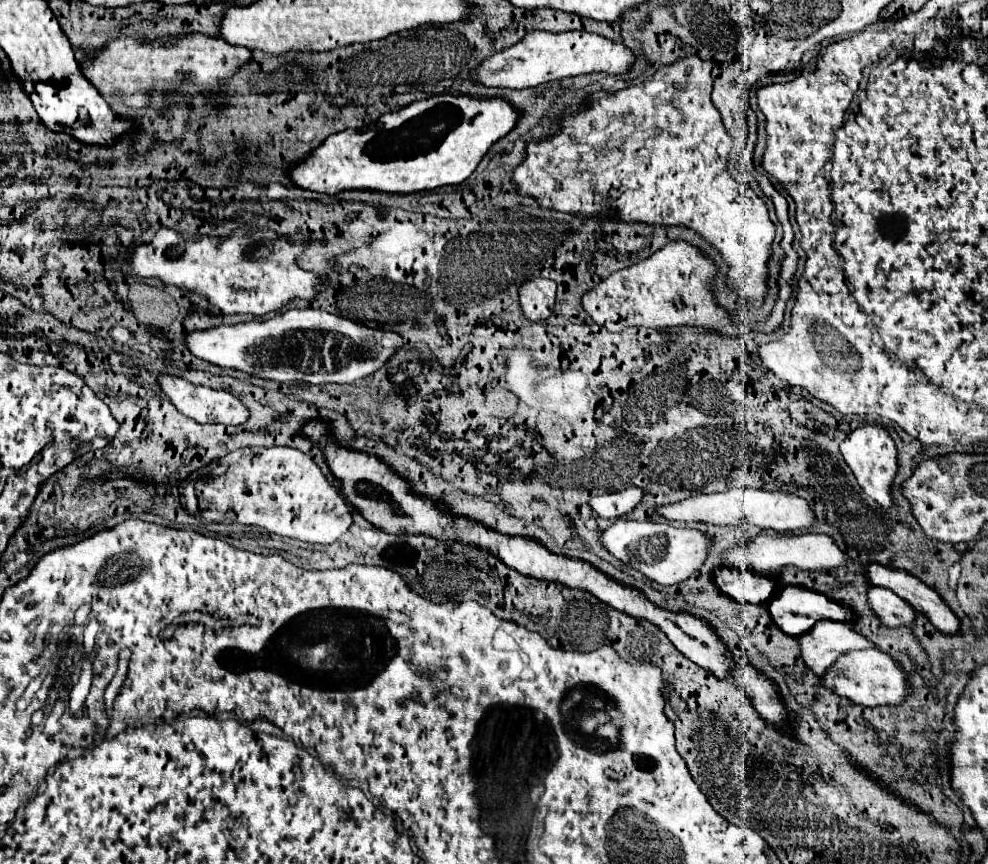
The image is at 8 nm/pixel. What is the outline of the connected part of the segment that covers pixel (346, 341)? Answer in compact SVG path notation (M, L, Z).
M306 308L288 310L262 322L252 320L234 326L196 330L186 336L186 344L188 350L202 360L222 368L236 368L264 380L352 384L380 370L404 346L404 340L396 332L368 328L324 310Z

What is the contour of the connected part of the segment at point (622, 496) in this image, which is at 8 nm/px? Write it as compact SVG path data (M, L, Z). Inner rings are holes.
M626 488L622 492L614 492L614 494L604 494L604 496L596 496L592 498L590 506L592 510L602 516L602 518L620 518L624 514L630 514L636 510L636 506L640 506L644 500L644 490L640 488Z

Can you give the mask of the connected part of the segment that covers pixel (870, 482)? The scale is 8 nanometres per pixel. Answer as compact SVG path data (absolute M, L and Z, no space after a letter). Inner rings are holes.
M864 424L860 428L856 428L842 444L840 444L840 452L846 460L846 464L850 466L850 470L854 472L860 488L874 498L884 510L894 508L894 496L892 496L892 484L894 478L898 474L898 448L892 440L892 436L888 434L886 428L882 428L880 424Z

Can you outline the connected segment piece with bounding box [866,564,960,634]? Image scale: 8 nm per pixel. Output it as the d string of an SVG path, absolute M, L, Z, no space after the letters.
M866 564L866 574L872 586L882 586L916 606L918 612L926 614L930 622L944 634L960 634L960 618L940 598L936 590L914 578L904 570L884 568L880 564Z

